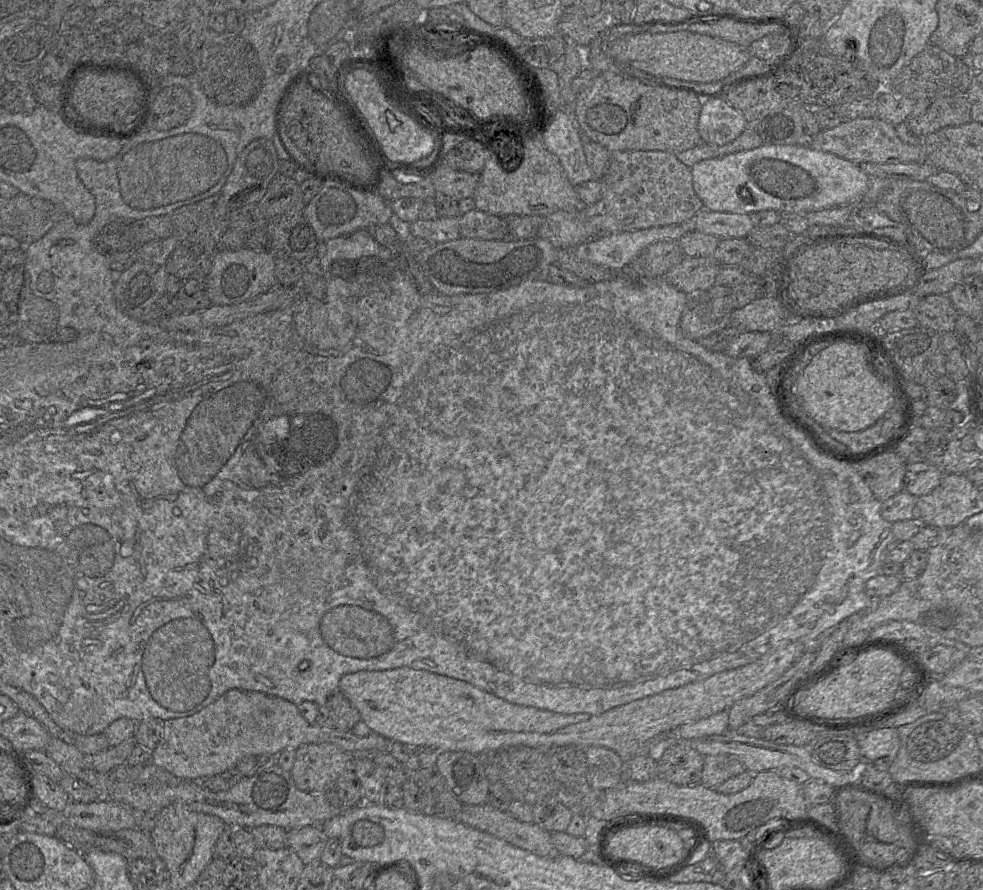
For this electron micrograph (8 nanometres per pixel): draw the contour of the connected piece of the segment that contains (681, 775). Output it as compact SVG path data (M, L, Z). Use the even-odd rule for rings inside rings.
M690 739L676 740L656 761L656 776L688 786L701 782L704 756L690 746Z

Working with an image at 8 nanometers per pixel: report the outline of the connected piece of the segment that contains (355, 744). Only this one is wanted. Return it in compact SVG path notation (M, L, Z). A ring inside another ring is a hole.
M232 689L192 716L164 721L163 734L151 752L150 763L179 780L201 781L233 770L240 760L251 755L275 758L283 750L315 743L332 744L347 753L390 753L391 742L394 741L374 733L358 737L351 731L311 724L299 713L297 705L287 700L263 692Z

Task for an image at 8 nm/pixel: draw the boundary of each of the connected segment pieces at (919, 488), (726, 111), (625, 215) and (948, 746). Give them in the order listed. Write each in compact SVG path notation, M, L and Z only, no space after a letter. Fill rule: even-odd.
M926 461L907 464L904 490L916 497L920 497L938 487L943 477L943 473L937 467Z
M703 101L697 127L702 143L714 146L729 144L747 127L749 124L743 114L727 101Z
M612 152L608 168L600 181L600 200L581 208L586 220L598 228L598 234L686 224L703 209L703 203L693 188L691 168L680 162L674 153Z
M944 719L929 721L916 727L907 741L910 756L922 762L930 762L949 755L958 745L963 730Z

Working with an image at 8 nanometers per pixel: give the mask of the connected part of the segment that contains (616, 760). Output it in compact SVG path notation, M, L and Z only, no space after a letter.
M590 746L585 751L590 789L602 791L624 780L626 763L615 751L602 746Z

